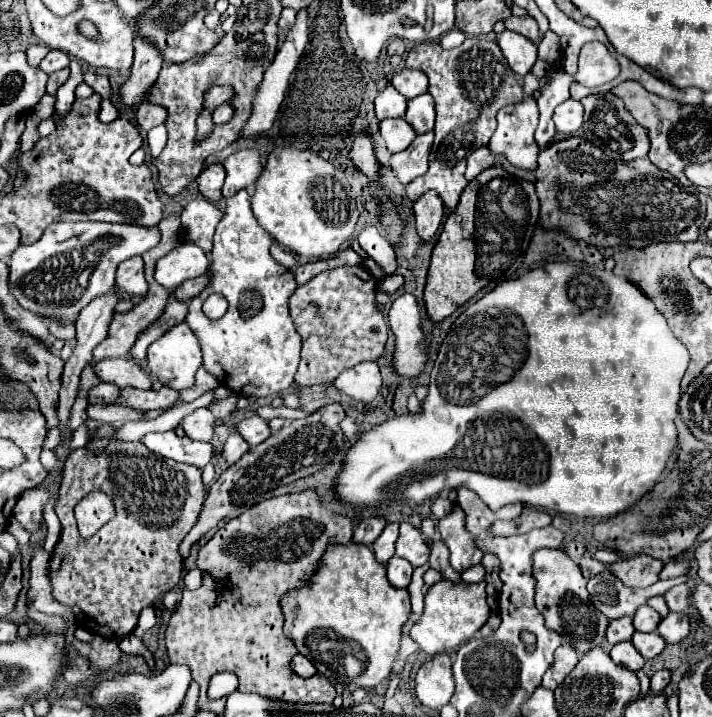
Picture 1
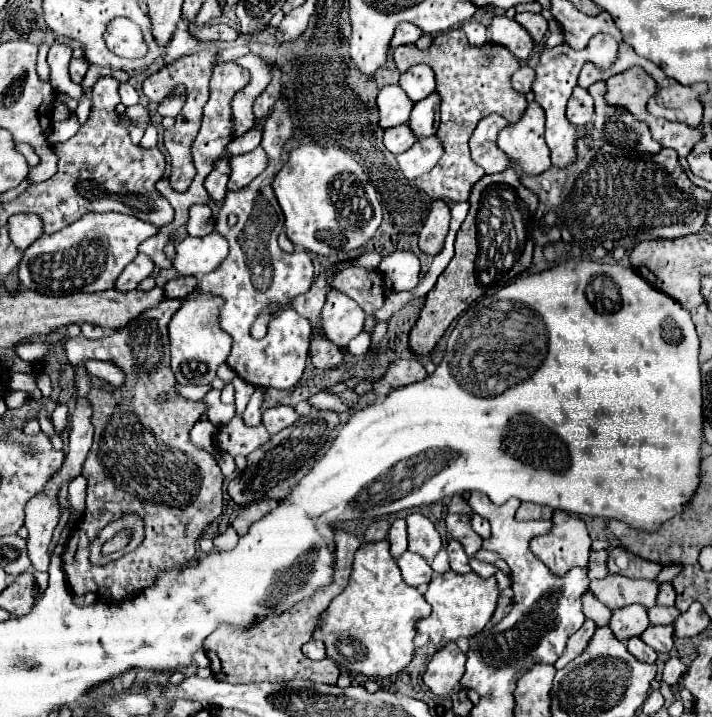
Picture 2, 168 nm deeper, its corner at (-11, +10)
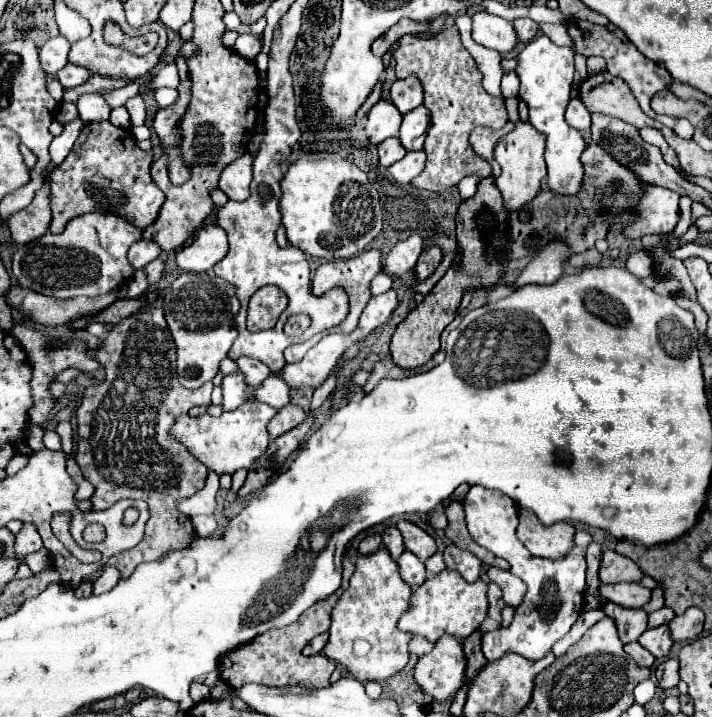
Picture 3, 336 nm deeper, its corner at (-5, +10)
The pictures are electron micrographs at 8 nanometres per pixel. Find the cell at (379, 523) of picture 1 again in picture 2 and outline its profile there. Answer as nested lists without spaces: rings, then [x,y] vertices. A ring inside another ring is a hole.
[[[385,519],[373,521],[365,531],[365,541],[381,541],[387,537],[387,531],[389,531],[389,521]]]

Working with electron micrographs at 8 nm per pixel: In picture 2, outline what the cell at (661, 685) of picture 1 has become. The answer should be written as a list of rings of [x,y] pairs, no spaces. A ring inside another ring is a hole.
[[[673,657],[673,659],[669,659],[669,661],[665,663],[665,669],[663,669],[663,681],[667,681],[669,685],[675,685],[675,683],[681,681],[681,677],[683,677],[685,671],[687,671],[687,667],[683,665],[683,661]]]

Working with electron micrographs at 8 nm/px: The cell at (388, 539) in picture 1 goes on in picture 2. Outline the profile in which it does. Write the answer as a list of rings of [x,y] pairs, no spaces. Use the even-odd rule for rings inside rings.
[[[395,519],[389,529],[389,543],[391,543],[391,555],[397,559],[407,549],[407,525],[405,519]]]

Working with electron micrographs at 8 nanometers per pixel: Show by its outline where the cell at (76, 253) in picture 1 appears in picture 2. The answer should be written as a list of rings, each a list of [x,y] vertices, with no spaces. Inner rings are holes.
[[[87,213],[53,235],[41,235],[23,253],[19,279],[23,287],[61,297],[63,293],[95,293],[113,287],[117,275],[137,257],[137,247],[159,227],[123,213]]]

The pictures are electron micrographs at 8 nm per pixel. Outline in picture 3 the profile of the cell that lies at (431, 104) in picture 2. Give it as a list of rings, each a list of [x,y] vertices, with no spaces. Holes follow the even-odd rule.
[[[421,105],[403,117],[401,135],[399,135],[401,145],[407,151],[421,151],[423,141],[427,137],[427,127],[429,127],[429,111]]]

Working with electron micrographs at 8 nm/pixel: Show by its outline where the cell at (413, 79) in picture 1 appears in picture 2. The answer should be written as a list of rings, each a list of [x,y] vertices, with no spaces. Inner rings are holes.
[[[415,65],[401,73],[399,85],[405,89],[409,99],[417,103],[435,91],[435,73],[429,69],[429,65]]]

